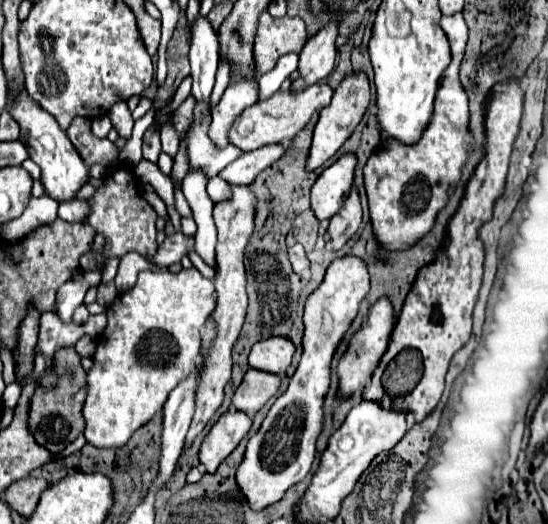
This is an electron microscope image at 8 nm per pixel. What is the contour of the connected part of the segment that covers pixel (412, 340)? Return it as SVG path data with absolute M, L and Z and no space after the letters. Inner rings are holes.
M512 80L508 84L496 84L494 92L488 100L486 108L486 156L474 170L474 176L470 178L466 186L466 194L462 198L458 214L450 220L448 224L448 242L442 246L438 252L438 258L424 266L412 290L408 292L402 314L398 316L398 322L392 330L390 344L386 354L382 356L378 368L374 370L370 382L368 382L368 398L364 400L374 400L376 404L384 404L388 408L398 408L404 412L414 414L414 422L422 422L426 416L432 414L436 404L442 398L444 392L444 376L448 372L448 364L452 356L468 342L470 330L472 330L472 310L478 298L478 290L482 284L482 262L484 262L484 248L482 242L476 234L476 228L480 228L480 222L492 214L492 202L504 192L504 180L508 172L508 158L512 152L514 138L520 128L522 120L522 88L518 80ZM438 308L440 310L440 322L434 322L430 318L430 310ZM402 348L416 348L420 350L424 358L424 376L420 384L414 388L414 392L406 398L400 400L388 400L382 398L382 382L380 376L386 370L388 362L402 350Z

